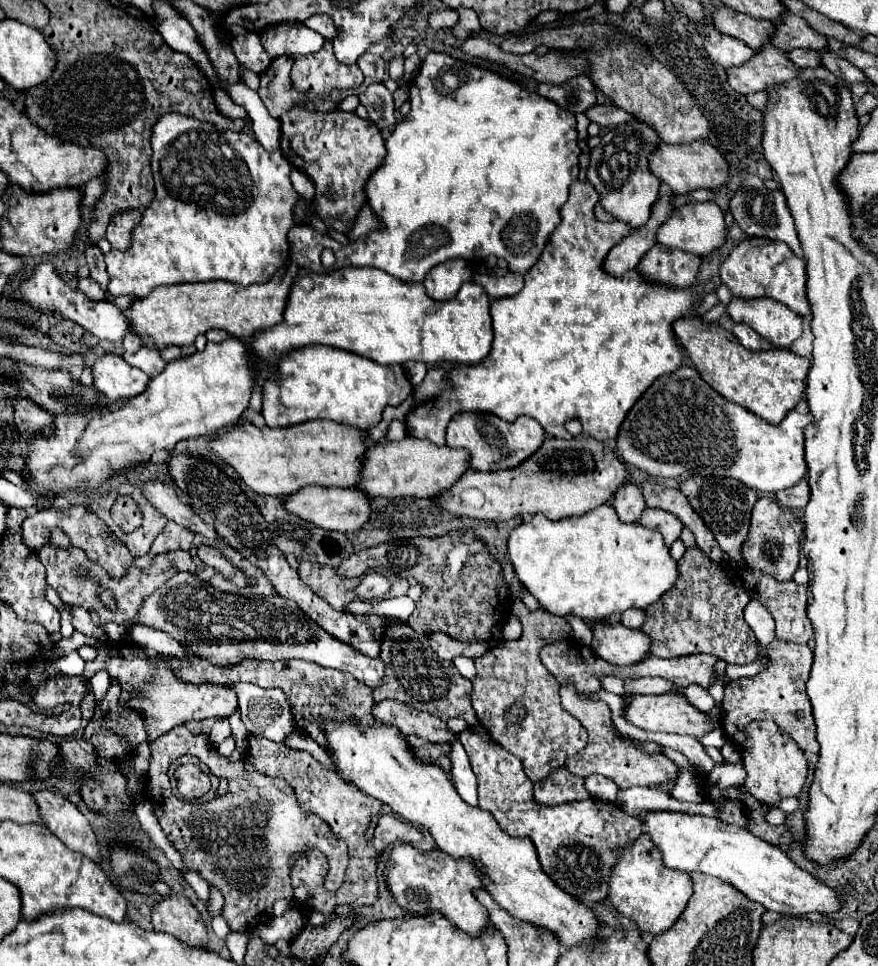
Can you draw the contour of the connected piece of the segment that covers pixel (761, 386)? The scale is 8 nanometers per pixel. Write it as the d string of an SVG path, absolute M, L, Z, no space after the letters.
M681 317L673 323L673 331L705 383L709 383L721 397L739 403L767 423L781 423L803 397L809 359L795 355L789 349L749 351L739 345L731 331L717 323L707 323L701 317Z

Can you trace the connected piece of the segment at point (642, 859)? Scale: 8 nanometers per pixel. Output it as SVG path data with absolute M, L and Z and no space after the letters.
M645 833L631 847L627 847L627 851L623 851L609 881L609 901L617 907L617 911L635 921L641 931L653 935L673 927L673 923L685 911L691 893L691 875L667 869L661 861L661 853Z

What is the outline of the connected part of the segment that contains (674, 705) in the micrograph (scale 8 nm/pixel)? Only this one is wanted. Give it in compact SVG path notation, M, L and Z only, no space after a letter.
M675 689L675 693L665 693L665 695L635 695L627 707L627 721L647 731L677 733L695 739L701 739L705 733L721 727L719 721L711 721L703 711L695 709L679 689Z

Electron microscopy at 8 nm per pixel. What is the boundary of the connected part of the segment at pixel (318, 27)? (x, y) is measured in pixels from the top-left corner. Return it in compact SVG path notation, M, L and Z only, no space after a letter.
M313 15L313 17L309 17L307 21L305 21L305 25L309 27L309 29L313 29L313 31L317 31L317 33L321 33L323 35L323 39L325 39L325 43L331 43L335 37L337 37L337 29L335 29L335 23L327 17L327 15Z

